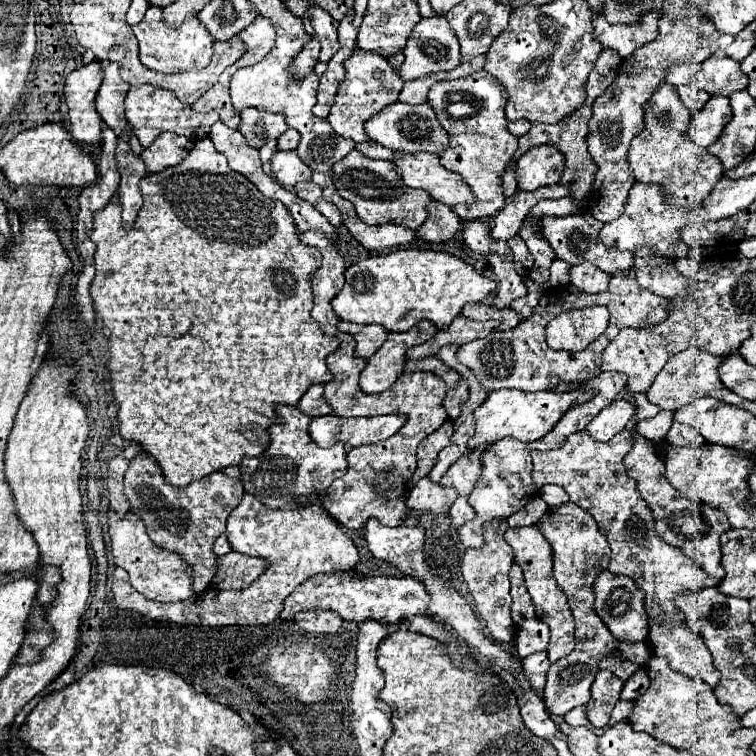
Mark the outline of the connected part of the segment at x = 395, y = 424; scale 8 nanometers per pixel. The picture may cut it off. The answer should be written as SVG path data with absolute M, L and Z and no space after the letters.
M337 415L313 419L309 433L319 447L331 447L333 443L345 443L349 447L371 445L395 435L403 425L405 415L379 415L379 417L355 417L343 419Z

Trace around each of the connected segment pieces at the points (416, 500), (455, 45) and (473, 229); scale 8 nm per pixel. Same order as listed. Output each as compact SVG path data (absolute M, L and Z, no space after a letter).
M423 477L415 483L407 497L407 507L411 511L435 511L435 513L445 513L449 511L449 505L453 505L457 497L457 491L453 487L443 487L431 477Z
M439 15L431 19L421 19L417 27L411 31L407 45L403 47L405 53L405 63L401 67L401 79L417 79L427 73L437 73L437 71L449 71L459 65L459 41L455 37L455 31L451 29L449 21Z
M481 219L463 223L463 239L465 239L465 243L469 245L469 249L475 251L475 253L483 253L483 255L499 253L499 255L503 255L503 257L511 255L511 249L509 249L509 245L507 245L507 241L493 239L493 237L489 235L489 223L485 223L485 221L481 221Z

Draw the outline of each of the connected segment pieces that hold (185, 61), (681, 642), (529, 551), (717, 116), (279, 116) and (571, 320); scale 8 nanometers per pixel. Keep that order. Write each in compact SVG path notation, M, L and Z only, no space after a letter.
M149 7L143 21L133 27L133 33L139 41L139 59L151 71L159 71L159 73L195 71L207 67L211 61L213 37L209 37L207 29L203 29L203 25L199 25L195 17L189 17L189 21L181 25L181 29L169 29L161 19L161 9Z
M653 621L649 625L649 637L647 637L647 645L653 653L661 653L663 657L669 659L669 665L673 671L679 671L679 673L685 673L689 675L691 679L695 681L703 681L707 683L709 687L717 687L719 685L719 679L721 679L721 673L713 667L713 661L711 661L711 653L709 649L705 647L705 643L701 641L701 635L693 633L687 625L677 625L677 623L667 623L667 625L661 625L657 621Z
M515 527L515 529L507 529L505 531L505 541L511 545L511 549L515 551L513 561L523 569L523 577L525 577L525 585L527 591L533 599L535 605L535 613L541 621L549 623L549 613L561 613L561 611L549 611L549 591L559 593L559 597L563 597L563 591L559 589L555 577L553 577L553 561L551 561L551 545L545 541L545 537L541 535L541 531L537 527Z
M723 95L711 97L705 103L705 107L691 117L689 137L701 147L709 147L721 137L727 121L731 121L731 115L733 113L727 97Z
M255 107L241 111L241 125L237 127L237 131L255 149L263 147L271 139L277 139L285 129L287 123L283 113L267 113Z
M583 307L557 315L549 321L545 337L551 349L581 351L595 341L609 323L605 307Z

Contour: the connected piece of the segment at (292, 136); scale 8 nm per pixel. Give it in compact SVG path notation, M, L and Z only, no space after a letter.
M287 129L279 139L277 139L277 147L281 151L289 151L289 149L297 149L299 145L299 133L295 129Z

